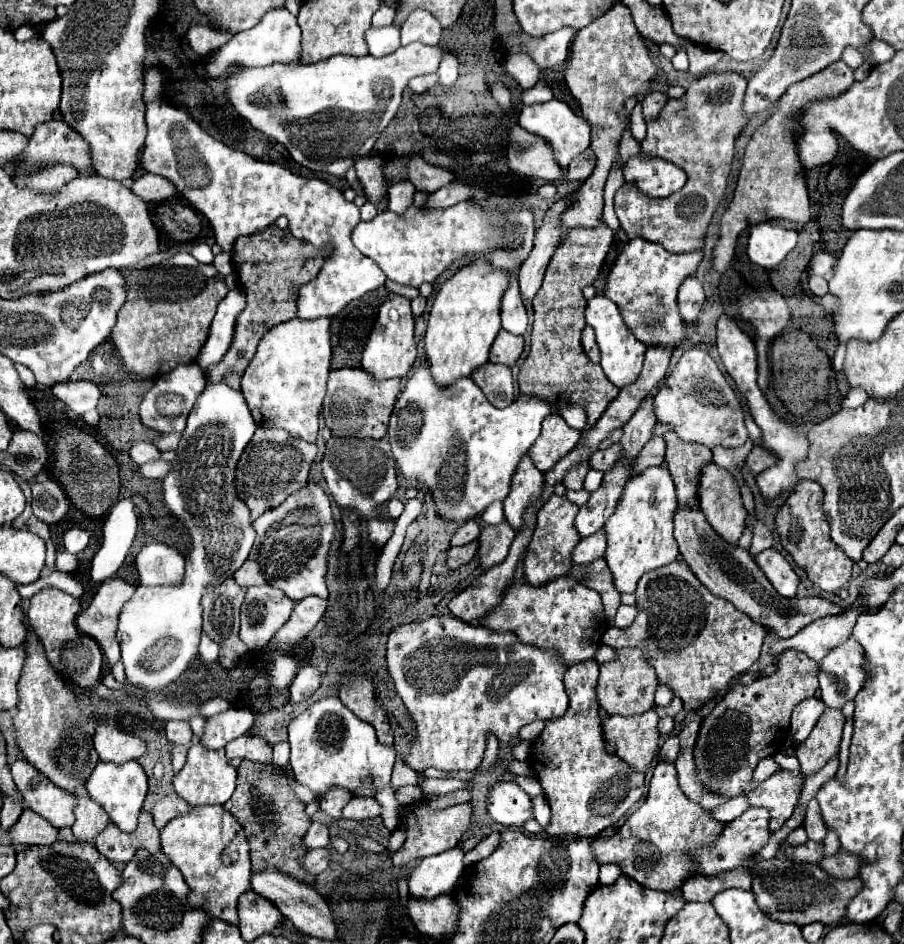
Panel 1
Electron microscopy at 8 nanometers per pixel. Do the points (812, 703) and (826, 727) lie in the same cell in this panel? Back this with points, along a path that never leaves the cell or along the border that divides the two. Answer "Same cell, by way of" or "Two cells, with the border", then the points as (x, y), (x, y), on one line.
Two cells, with the border (796, 748), (798, 748), (810, 736), (812, 729), (816, 726), (816, 723), (818, 722), (820, 715), (822, 715), (823, 710), (826, 709), (827, 706)

